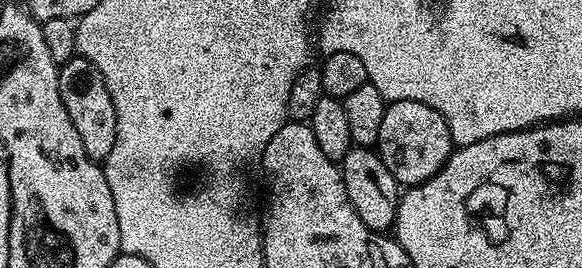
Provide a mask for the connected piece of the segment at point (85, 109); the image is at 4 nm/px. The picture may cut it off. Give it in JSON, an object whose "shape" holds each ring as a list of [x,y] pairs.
{"shape":[[[85,55],[70,57],[59,66],[59,90],[61,103],[65,103],[65,111],[69,111],[69,119],[73,119],[77,135],[81,135],[85,155],[100,163],[106,162],[113,151],[113,143],[119,139],[119,114],[113,107],[111,92],[105,87],[103,71]]]}

